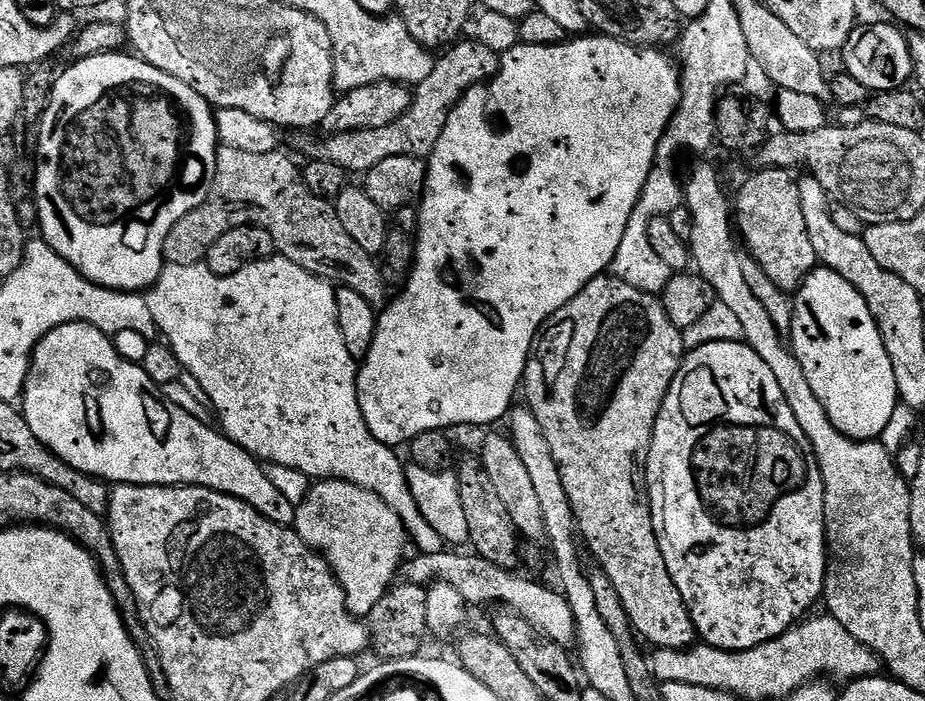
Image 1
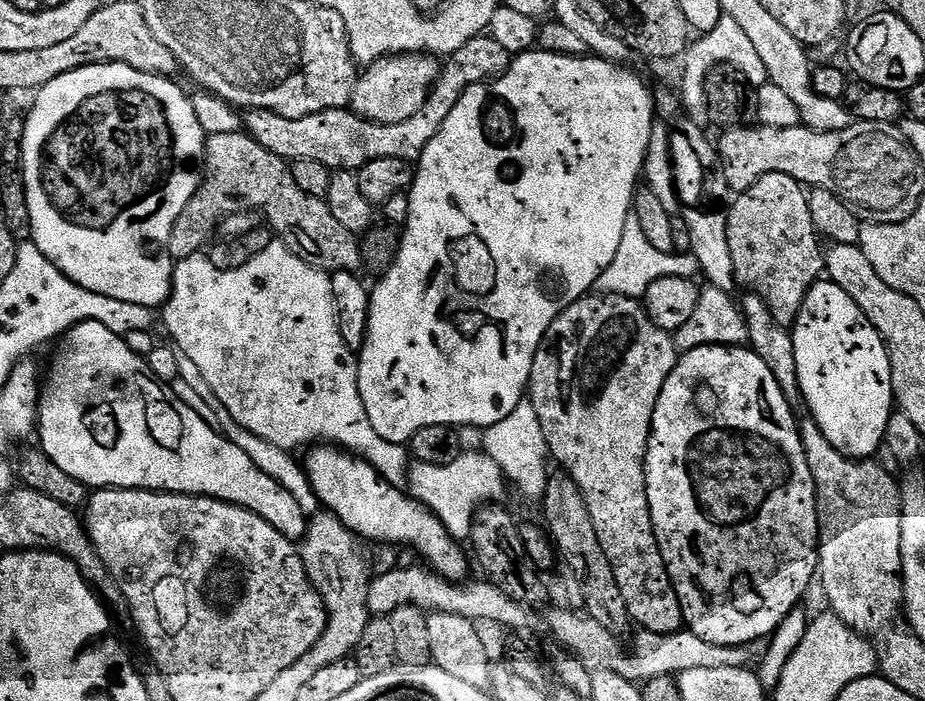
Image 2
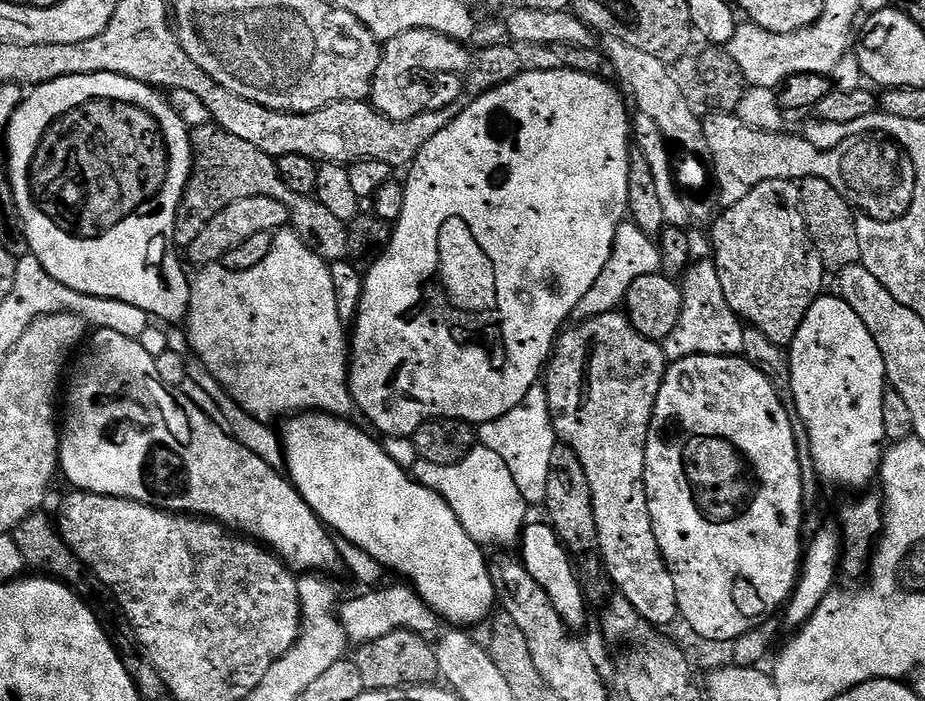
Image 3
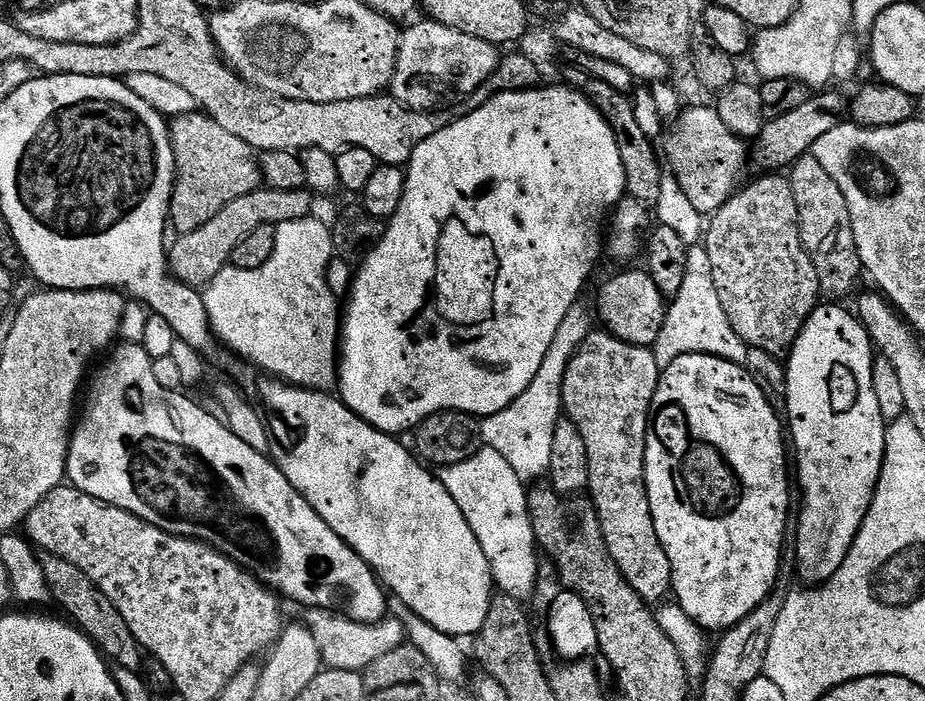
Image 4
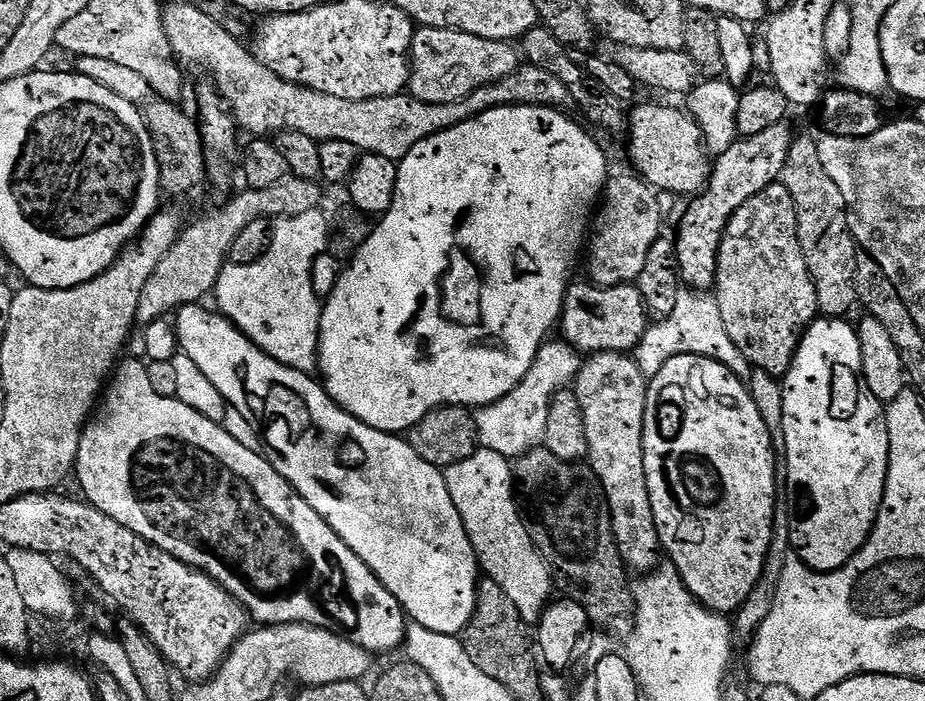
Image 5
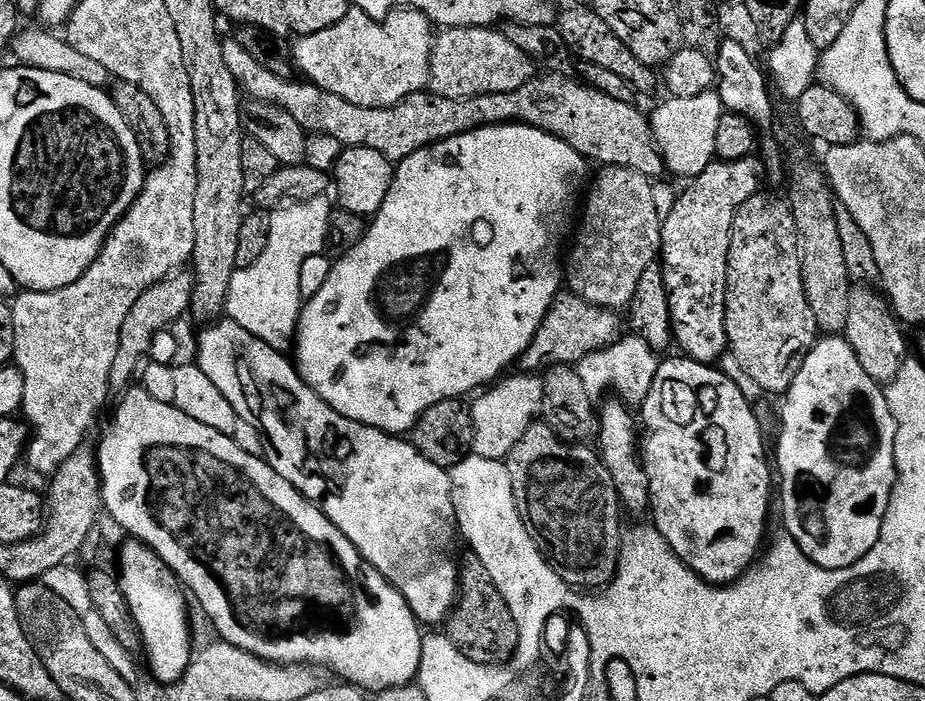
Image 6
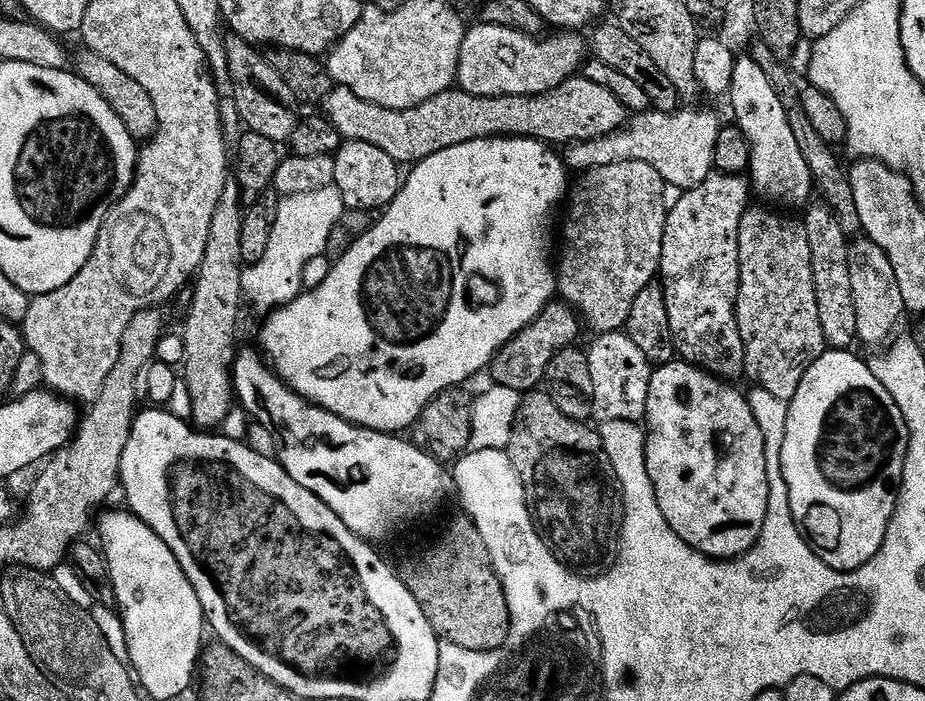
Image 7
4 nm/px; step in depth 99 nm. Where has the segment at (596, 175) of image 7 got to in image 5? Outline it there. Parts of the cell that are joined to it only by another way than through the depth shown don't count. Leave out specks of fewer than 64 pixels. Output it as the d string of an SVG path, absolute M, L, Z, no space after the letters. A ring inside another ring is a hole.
M613 175L609 179L602 197L602 207L594 220L594 235L586 252L587 279L599 288L639 281L642 266L646 266L646 254L649 253L650 246L654 246L656 239L662 235L659 200L661 197L657 189L647 184L639 175L631 175Z

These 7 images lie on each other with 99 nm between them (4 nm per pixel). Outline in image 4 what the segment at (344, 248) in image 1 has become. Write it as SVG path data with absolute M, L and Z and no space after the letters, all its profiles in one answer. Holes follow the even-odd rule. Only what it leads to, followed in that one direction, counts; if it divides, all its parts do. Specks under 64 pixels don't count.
M197 110L177 116L171 121L172 149L176 159L176 185L172 187L172 205L168 208L170 224L177 233L193 232L198 226L206 226L218 210L226 210L230 202L244 197L246 194L256 192L262 186L260 178L260 162L256 149L242 142L242 138L230 134L223 126L218 126L203 111Z

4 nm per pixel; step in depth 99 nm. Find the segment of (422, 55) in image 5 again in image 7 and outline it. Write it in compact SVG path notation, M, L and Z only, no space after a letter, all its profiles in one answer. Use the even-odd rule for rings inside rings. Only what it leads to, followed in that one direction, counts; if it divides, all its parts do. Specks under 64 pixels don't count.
M477 23L477 28L469 27L464 34L464 41L457 62L456 81L459 91L474 94L482 98L495 96L537 96L543 92L554 90L562 82L571 80L581 71L586 59L586 40L583 35L572 30L560 30L556 36L531 36L518 30L506 30L506 26Z

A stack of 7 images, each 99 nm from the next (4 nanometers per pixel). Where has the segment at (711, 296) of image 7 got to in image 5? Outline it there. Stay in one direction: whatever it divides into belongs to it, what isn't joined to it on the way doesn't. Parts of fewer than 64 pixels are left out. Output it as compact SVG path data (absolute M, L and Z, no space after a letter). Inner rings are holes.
M788 122L769 126L762 134L740 136L732 143L730 150L719 153L712 167L712 177L703 192L691 201L692 204L684 212L680 220L680 233L675 233L678 262L683 283L693 289L708 290L716 283L720 243L728 219L742 206L742 202L750 202L754 194L762 194L766 186L780 180L782 170L786 166L786 157L790 155L790 146L794 139L794 131Z

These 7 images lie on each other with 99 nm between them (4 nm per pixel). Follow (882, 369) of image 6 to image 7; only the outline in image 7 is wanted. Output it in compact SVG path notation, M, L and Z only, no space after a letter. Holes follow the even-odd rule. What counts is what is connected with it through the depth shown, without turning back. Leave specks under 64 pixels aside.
M867 238L855 239L848 250L850 290L853 295L854 314L857 315L857 339L863 344L883 345L896 331L898 322L905 315L902 294L897 290L893 266L882 248Z

